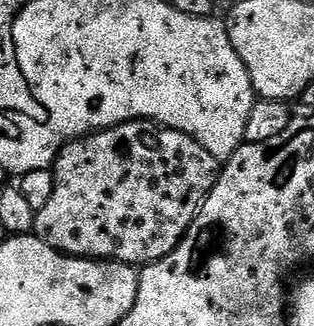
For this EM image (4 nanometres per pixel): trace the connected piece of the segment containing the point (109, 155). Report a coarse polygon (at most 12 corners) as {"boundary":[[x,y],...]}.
{"boundary":[[136,119],[69,143],[32,234],[148,265],[219,160]]}

